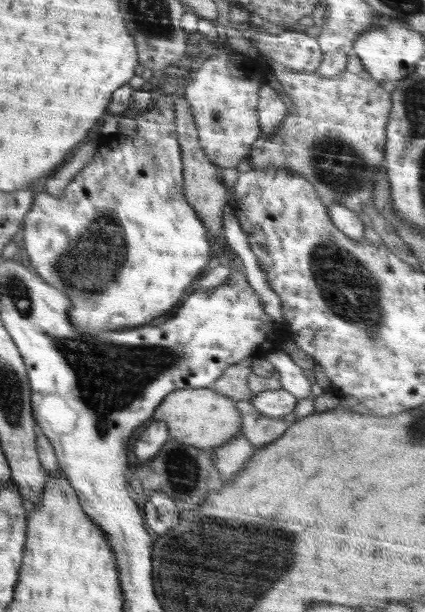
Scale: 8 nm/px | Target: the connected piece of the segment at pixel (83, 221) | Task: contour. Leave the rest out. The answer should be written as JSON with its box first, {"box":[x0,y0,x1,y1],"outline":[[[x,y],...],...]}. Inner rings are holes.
{"box":[23,89,216,332],"outline":[[[160,89],[154,97],[154,105],[149,107],[143,115],[139,115],[142,124],[140,133],[134,136],[124,134],[114,135],[106,139],[101,139],[96,154],[89,165],[85,165],[75,179],[71,181],[64,193],[57,199],[57,203],[51,201],[51,197],[39,197],[34,195],[33,207],[25,214],[23,227],[23,245],[29,255],[30,268],[45,283],[52,285],[55,289],[67,293],[71,299],[71,309],[69,309],[69,320],[77,330],[81,332],[105,332],[109,330],[122,330],[127,327],[144,326],[151,323],[153,317],[159,317],[173,309],[173,305],[179,303],[181,293],[191,285],[191,281],[206,269],[207,263],[211,259],[211,248],[216,246],[211,239],[208,239],[207,227],[199,220],[195,214],[195,208],[187,203],[184,193],[184,174],[181,159],[181,148],[176,133],[175,115],[175,93],[176,89]]]}

